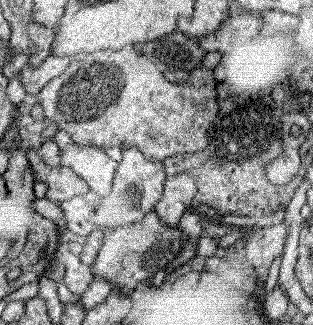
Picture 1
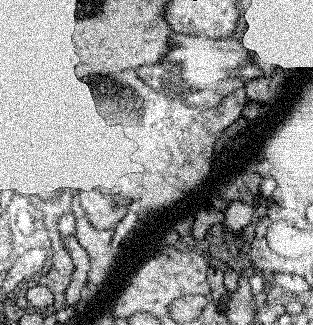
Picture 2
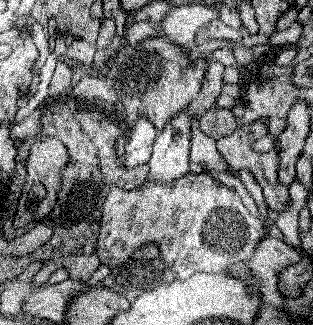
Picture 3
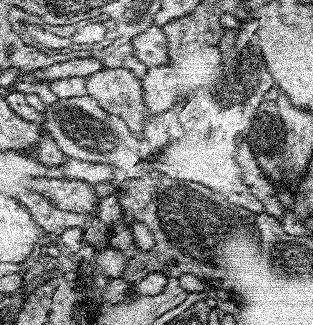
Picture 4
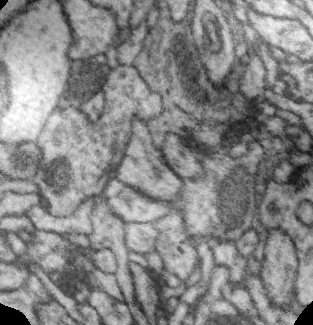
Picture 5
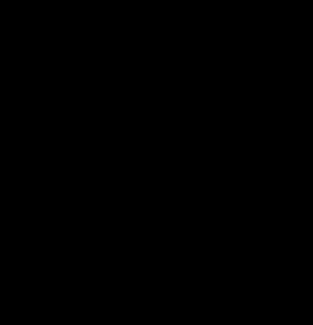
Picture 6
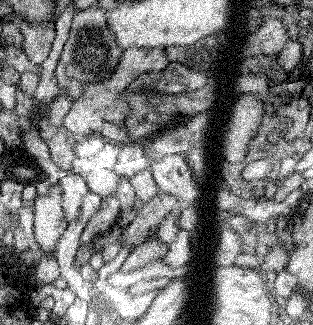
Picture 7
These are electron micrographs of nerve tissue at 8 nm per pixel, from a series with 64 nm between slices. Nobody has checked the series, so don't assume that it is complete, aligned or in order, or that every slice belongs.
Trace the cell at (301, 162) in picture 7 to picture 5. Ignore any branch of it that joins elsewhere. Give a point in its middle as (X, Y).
(252, 81)

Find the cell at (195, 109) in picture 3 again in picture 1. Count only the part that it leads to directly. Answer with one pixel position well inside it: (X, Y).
(95, 240)

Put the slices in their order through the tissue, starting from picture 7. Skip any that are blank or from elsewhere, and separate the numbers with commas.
7, 5, 3, 1, 2, 4

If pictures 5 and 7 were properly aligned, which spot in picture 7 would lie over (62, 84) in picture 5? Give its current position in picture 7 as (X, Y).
(182, 41)

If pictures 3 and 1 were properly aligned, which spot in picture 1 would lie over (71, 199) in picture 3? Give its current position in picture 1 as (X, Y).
(255, 132)

